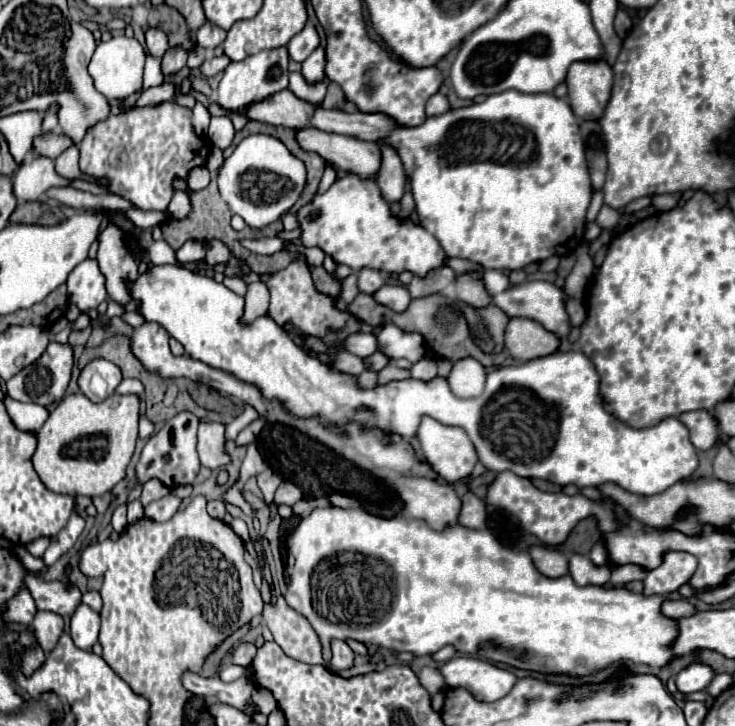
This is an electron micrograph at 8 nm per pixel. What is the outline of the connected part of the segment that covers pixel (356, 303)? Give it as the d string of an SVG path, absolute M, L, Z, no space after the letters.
M360 293L354 301L352 301L352 311L364 321L364 323L370 323L370 325L380 325L384 323L384 315L386 315L386 307L376 303L372 295L364 295Z

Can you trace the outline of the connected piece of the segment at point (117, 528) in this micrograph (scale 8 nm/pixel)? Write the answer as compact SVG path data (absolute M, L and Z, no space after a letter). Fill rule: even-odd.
M127 505L116 507L111 517L111 525L115 532L121 533L128 526Z

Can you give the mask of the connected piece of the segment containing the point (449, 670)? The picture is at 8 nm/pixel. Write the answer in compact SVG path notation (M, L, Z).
M454 657L440 667L446 685L466 687L478 701L498 701L510 693L516 675L476 657Z

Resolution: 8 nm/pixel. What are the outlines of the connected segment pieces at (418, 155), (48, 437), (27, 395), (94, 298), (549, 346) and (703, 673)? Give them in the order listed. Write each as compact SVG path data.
M290 89L278 91L274 95L270 95L268 99L250 103L246 107L246 111L242 113L246 119L250 121L260 121L260 123L270 123L270 125L284 125L284 127L318 127L322 131L328 133L340 133L340 135L350 135L362 141L378 141L378 139L386 139L392 147L396 147L404 169L408 173L408 177L412 179L412 193L414 193L414 201L416 201L416 211L418 211L418 219L422 223L422 227L426 227L430 233L436 235L436 239L440 241L442 249L448 253L448 257L460 257L460 259L468 259L474 261L478 265L482 265L484 269L522 269L530 263L540 263L544 259L548 259L550 255L566 255L570 253L570 237L572 237L572 249L578 247L580 239L582 239L582 227L586 225L586 211L592 199L592 181L590 181L590 173L588 173L588 165L586 165L586 155L584 155L584 143L580 137L580 129L578 129L578 117L572 113L572 107L566 99L558 99L552 93L536 93L536 95L526 95L526 93L518 93L518 91L504 91L498 95L490 95L486 101L470 105L470 107L462 107L462 109L452 109L446 115L438 115L438 117L428 117L426 123L422 123L420 127L394 127L394 121L388 119L386 115L366 115L366 113L346 113L340 109L320 109L314 107L308 101L298 99Z
M76 393L76 395L66 395L54 411L50 411L50 417L46 419L44 427L38 431L38 445L32 457L34 469L42 483L62 495L86 495L86 497L100 497L116 483L120 483L126 477L126 467L132 459L136 439L138 439L138 411L140 411L140 401L138 395L112 395L110 399L102 403L92 403L86 395Z
M50 341L42 359L38 359L36 363L32 363L30 367L22 369L18 375L14 375L12 379L6 381L8 397L22 401L22 403L36 403L36 405L42 405L42 407L58 403L66 393L70 373L72 373L72 363L74 363L74 359L72 359L70 345L60 345L56 341Z
M92 259L82 261L68 275L68 297L80 311L96 309L102 301L106 301L104 275L98 271L98 263Z
M510 319L506 327L506 349L516 361L532 361L558 351L560 337L532 319Z
M694 661L676 675L676 685L678 685L678 691L682 693L704 691L714 677L716 677L716 671L708 663Z

